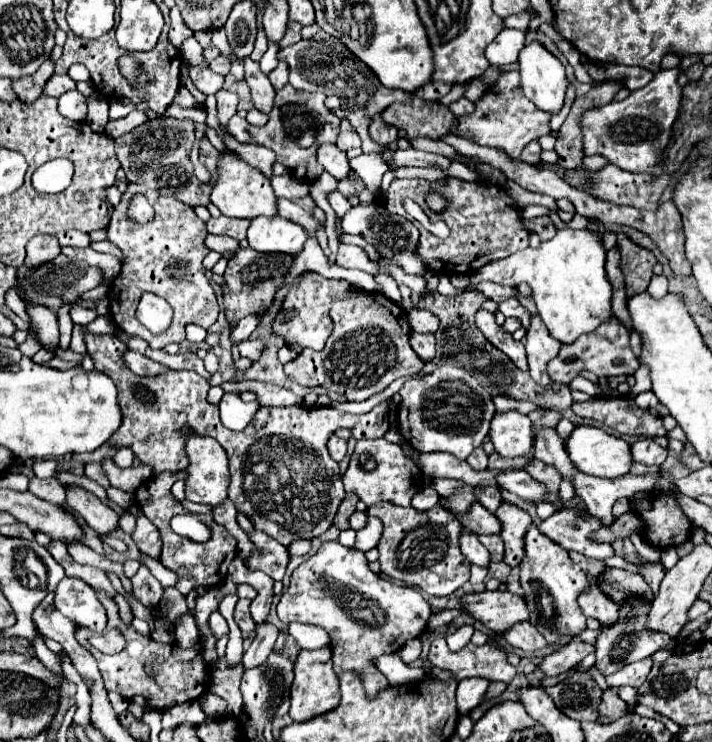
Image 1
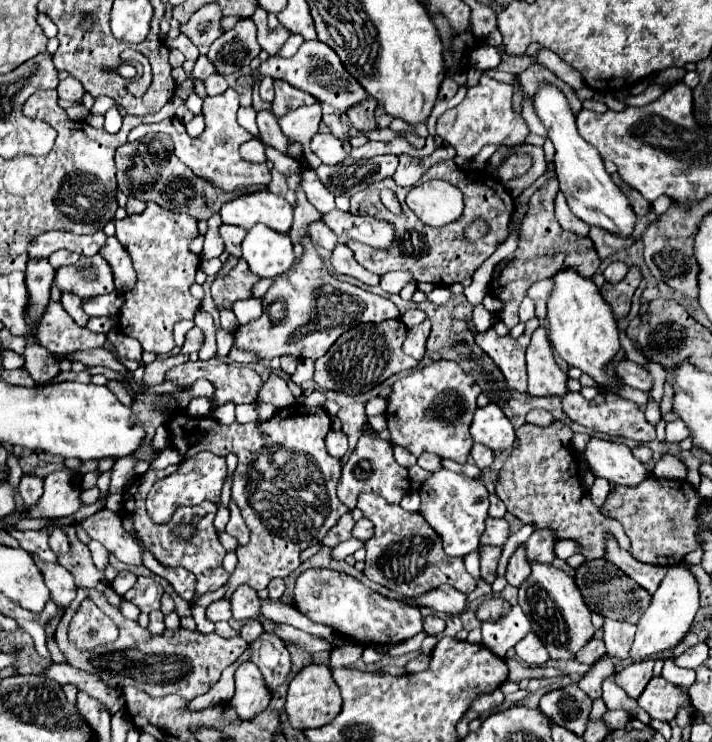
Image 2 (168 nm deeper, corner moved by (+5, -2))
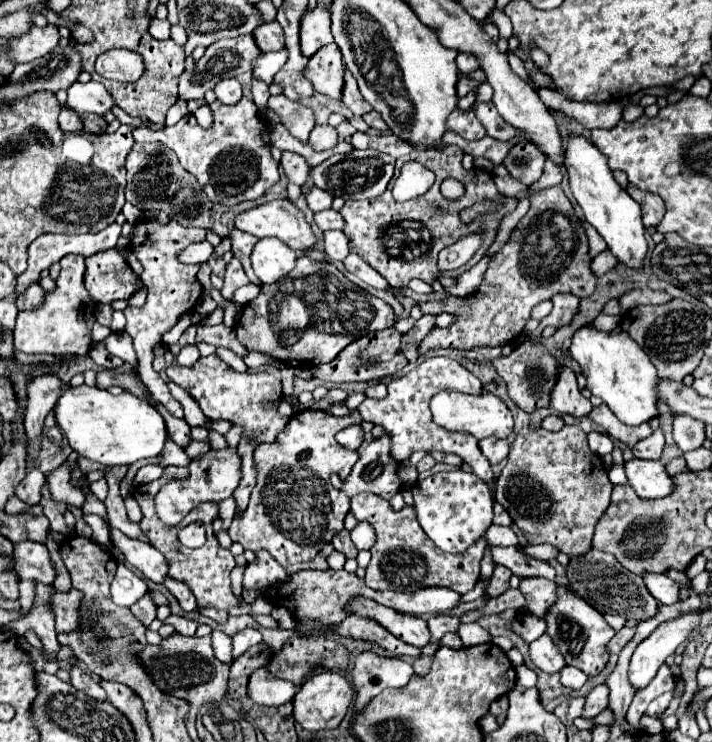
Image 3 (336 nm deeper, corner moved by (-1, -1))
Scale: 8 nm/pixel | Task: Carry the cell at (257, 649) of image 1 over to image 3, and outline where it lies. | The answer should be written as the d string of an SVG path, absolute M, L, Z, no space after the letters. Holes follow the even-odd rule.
M265 667L249 679L249 697L259 705L285 705L293 701L297 687L291 681L273 677Z

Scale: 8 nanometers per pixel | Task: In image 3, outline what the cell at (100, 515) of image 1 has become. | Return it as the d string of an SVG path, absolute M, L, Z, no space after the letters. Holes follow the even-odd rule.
M111 529L111 541L123 551L125 559L135 569L139 569L147 579L151 579L155 583L163 583L167 579L169 567L167 567L167 559L163 557L161 551L157 551L155 547L149 547L143 541L123 535L119 529Z

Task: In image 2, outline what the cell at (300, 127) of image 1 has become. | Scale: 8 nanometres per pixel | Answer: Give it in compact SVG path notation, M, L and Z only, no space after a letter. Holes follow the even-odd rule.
M275 80L275 100L271 104L271 112L275 118L281 118L285 116L287 112L291 110L297 110L299 106L309 106L309 104L315 104L317 100L311 96L311 94L305 94L303 90L299 88L293 88L291 84L287 82L281 82L281 80Z

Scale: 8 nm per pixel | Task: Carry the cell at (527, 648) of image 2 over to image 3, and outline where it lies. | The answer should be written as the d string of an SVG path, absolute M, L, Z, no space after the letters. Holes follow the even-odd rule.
M547 633L529 645L529 655L531 655L531 661L535 663L535 667L549 675L559 673L565 667L565 659L559 653L559 647L555 647L553 639Z

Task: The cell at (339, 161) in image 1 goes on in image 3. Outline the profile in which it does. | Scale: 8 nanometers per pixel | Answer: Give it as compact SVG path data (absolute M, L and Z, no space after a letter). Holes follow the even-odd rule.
M315 125L313 131L309 133L309 145L315 151L331 149L335 143L337 143L337 131L329 125Z

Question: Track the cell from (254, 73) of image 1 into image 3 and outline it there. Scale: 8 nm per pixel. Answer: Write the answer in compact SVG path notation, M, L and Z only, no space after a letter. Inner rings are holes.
M285 151L281 157L281 167L285 169L287 179L300 187L306 183L307 177L309 177L309 165L305 163L305 159L301 155Z

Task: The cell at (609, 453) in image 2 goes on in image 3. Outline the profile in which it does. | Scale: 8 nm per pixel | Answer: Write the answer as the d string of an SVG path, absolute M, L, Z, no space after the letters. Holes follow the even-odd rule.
M627 461L625 473L629 477L629 485L641 499L659 499L671 495L675 483L667 473L665 463L661 461Z

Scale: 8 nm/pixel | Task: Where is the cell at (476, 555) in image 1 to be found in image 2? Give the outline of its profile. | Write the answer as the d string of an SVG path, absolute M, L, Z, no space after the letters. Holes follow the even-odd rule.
M439 470L419 488L419 496L421 496L419 512L439 532L443 548L449 556L463 558L479 548L479 538L485 530L485 518L489 508L489 492L479 480L449 470Z

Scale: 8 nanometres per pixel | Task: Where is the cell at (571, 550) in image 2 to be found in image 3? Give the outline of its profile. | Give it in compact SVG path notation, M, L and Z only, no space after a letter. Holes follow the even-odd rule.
M525 545L525 547L519 547L523 553L527 555L533 555L533 559L555 559L557 557L557 549L553 545Z

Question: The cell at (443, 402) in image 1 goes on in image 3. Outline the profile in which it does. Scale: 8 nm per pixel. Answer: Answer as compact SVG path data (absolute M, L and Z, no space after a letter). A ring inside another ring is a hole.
M433 357L427 359L425 363L421 363L419 367L415 367L411 373L407 373L401 379L393 379L387 385L389 393L385 399L365 399L359 405L359 413L363 417L363 421L369 421L373 425L381 425L387 435L391 437L391 455L395 461L405 461L411 457L411 453L415 451L443 451L443 453L455 453L463 459L465 465L471 467L471 471L483 479L491 493L495 491L495 473L491 463L487 463L485 455L481 453L481 449L477 447L477 439L473 435L467 433L451 433L443 427L439 427L437 423L433 423L431 419L431 411L429 411L429 401L433 395L437 395L439 391L451 389L451 391L461 391L461 393L471 393L471 395L479 395L481 393L481 381L467 371L463 365L459 365L453 359L447 357Z

